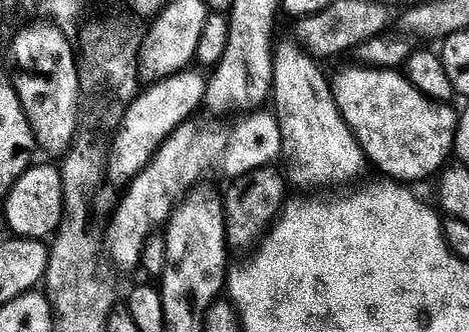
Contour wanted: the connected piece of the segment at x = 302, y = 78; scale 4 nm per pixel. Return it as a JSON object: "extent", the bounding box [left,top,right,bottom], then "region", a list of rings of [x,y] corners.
{"extent":[271,40,367,188],"region":[[[290,40],[276,43],[273,62],[271,102],[277,105],[275,115],[280,122],[284,149],[301,169],[302,180],[318,182],[318,187],[323,188],[327,182],[349,182],[359,177],[361,169],[367,166],[365,153],[339,112],[330,79],[317,67],[318,59]]]}

